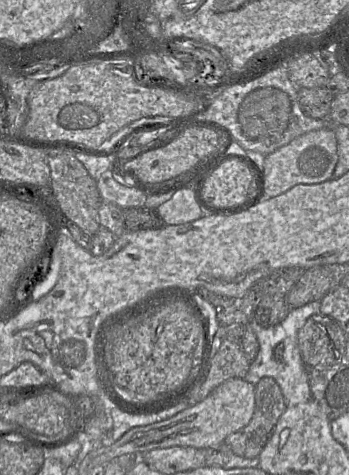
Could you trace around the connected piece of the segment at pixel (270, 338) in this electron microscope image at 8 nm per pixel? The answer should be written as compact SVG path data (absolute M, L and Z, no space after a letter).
M317 300L311 301L301 307L293 308L282 322L274 326L260 326L253 320L253 315L252 320L248 324L257 336L259 351L255 359L251 362L244 379L256 385L263 377L272 378L281 389L286 408L312 400L306 365L303 362L298 346L298 332L309 317L320 313L320 306L320 300Z

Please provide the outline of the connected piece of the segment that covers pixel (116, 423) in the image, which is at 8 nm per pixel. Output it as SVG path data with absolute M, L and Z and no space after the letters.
M178 403L166 409L162 409L152 414L131 414L121 410L117 406L110 405L110 415L113 421L112 438L119 440L127 431L134 427L146 426L168 419L185 408L191 406L190 403Z

